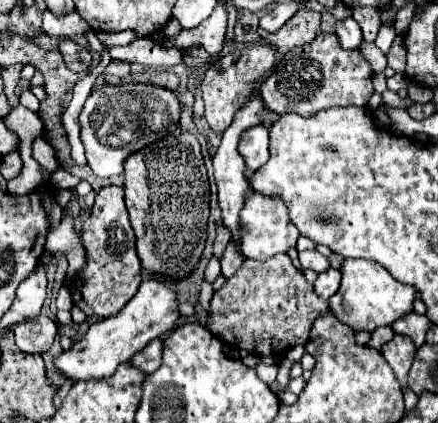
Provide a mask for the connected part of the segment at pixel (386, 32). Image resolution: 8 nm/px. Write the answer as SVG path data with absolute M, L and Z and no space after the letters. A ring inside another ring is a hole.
M383 23L381 29L379 29L379 35L377 35L375 43L377 43L377 47L379 47L385 55L389 53L389 49L391 49L391 45L393 45L393 39L395 39L395 27L393 27L393 23Z

